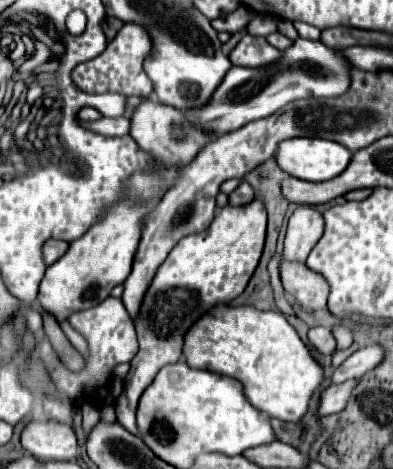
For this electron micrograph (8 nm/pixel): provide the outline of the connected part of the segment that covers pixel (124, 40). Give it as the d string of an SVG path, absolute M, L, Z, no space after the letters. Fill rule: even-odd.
M127 22L117 32L117 36L107 44L107 50L101 56L97 56L97 58L93 58L89 62L81 62L79 66L75 66L73 72L71 72L71 78L83 92L91 92L91 94L121 92L125 96L149 98L153 94L153 82L145 74L143 62L153 52L151 46L153 46L151 34L141 24Z

